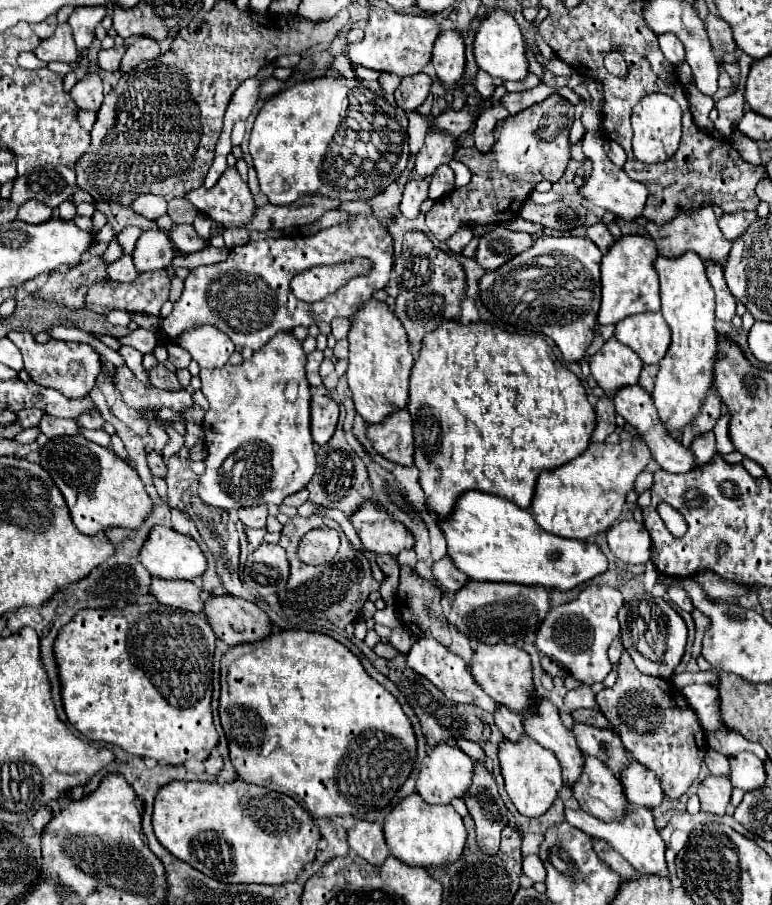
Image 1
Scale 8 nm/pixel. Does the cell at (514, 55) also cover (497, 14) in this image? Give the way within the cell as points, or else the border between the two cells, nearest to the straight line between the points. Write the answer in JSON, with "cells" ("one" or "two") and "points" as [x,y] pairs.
{"cells":"one","points":[[512,55]]}

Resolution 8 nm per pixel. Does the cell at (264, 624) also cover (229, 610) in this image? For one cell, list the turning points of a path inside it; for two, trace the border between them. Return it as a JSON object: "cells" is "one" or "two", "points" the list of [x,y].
{"cells":"one","points":[[247,619]]}

